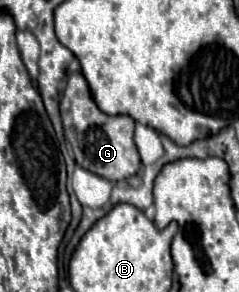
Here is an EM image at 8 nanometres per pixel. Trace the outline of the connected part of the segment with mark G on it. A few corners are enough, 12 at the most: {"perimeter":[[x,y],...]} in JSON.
{"perimeter":[[66,72],[64,136],[82,168],[116,182],[138,172],[130,116],[98,110]]}

